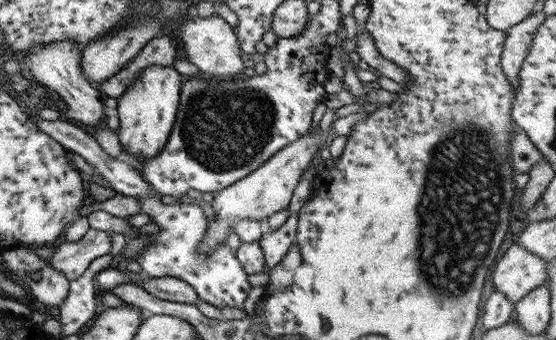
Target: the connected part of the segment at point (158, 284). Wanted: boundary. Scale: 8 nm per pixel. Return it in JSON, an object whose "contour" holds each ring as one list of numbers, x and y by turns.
{"contour":[[126,271,131,282,143,288,148,294,160,300,176,303,194,304,198,300,195,290,183,280,176,277,153,277,144,272]]}

